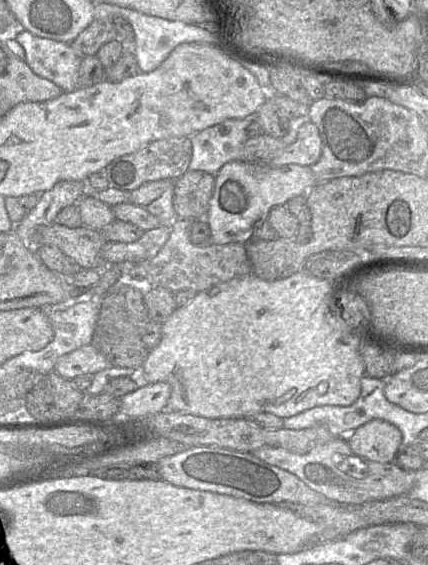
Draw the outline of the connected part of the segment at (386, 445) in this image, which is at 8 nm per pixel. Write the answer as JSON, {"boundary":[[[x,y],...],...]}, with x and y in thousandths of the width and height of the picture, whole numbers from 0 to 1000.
{"boundary":[[[871,742],[808,772],[820,795],[864,816],[886,819],[925,818],[939,782],[939,766],[916,749]]]}

